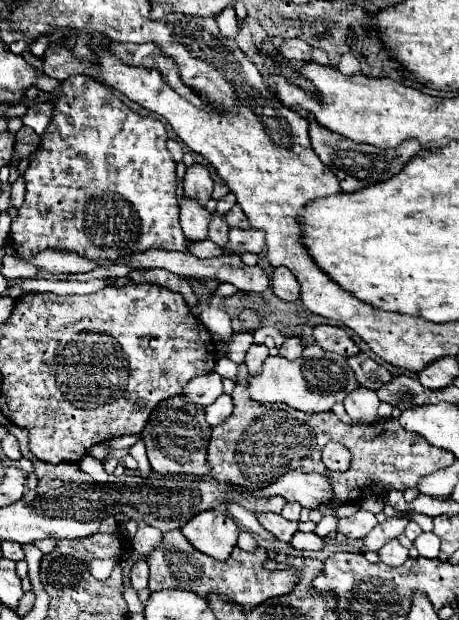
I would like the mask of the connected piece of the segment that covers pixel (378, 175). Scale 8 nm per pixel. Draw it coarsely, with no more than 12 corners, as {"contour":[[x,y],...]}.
{"contour":[[308,115],[312,149],[356,191],[392,177],[420,151],[378,149],[320,127]]}

